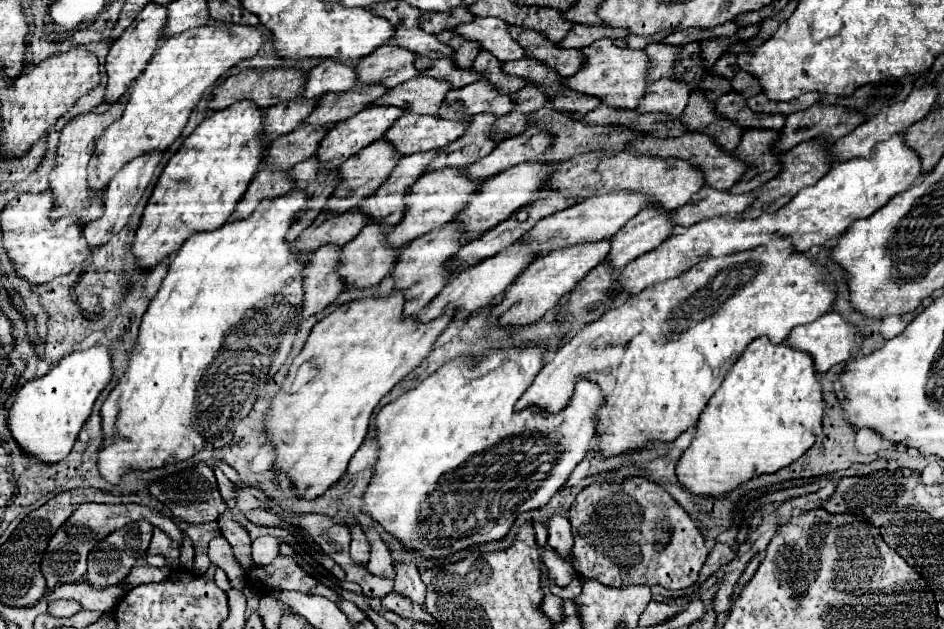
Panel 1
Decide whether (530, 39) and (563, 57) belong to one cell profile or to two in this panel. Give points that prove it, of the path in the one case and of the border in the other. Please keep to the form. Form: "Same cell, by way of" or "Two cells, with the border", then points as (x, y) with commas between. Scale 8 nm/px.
Same cell, by way of (548, 48)

